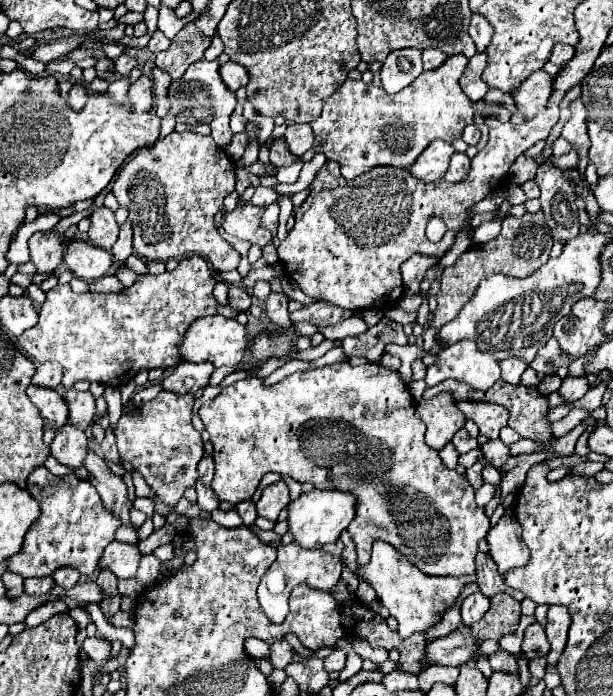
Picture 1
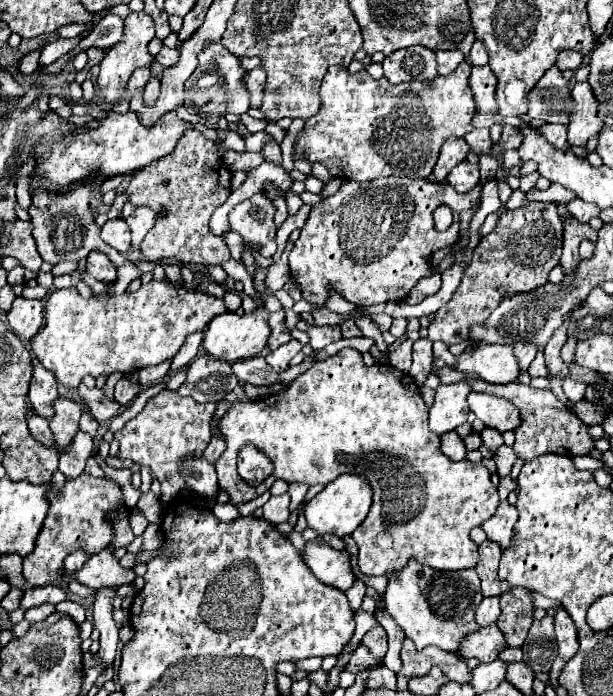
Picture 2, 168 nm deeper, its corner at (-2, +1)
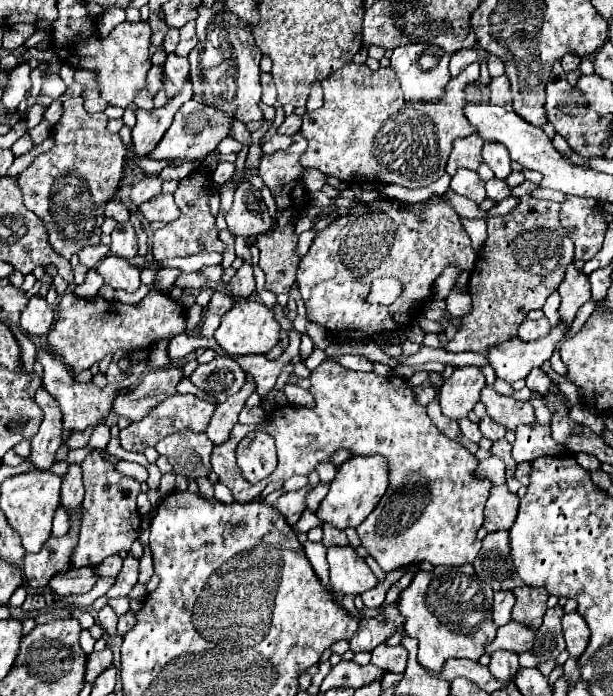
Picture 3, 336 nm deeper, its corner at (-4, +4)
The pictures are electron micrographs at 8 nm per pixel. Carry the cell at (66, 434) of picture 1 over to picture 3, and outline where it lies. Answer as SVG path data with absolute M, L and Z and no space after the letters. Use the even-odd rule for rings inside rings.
M78 463L68 465L66 475L62 477L62 505L66 509L76 509L82 503L82 467Z

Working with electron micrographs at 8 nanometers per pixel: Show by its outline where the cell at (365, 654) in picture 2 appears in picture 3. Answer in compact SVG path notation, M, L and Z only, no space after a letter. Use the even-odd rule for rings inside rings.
M378 645L378 649L372 651L372 663L380 669L392 671L392 673L402 673L406 669L406 649L404 647L388 647L388 645Z

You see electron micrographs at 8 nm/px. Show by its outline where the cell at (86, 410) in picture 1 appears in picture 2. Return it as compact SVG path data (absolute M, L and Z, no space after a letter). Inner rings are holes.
M80 384L78 392L80 396L84 396L84 400L88 400L88 410L92 412L92 416L96 416L98 422L112 420L122 408L122 404L118 404L116 400L108 400L100 388L86 388L84 384Z

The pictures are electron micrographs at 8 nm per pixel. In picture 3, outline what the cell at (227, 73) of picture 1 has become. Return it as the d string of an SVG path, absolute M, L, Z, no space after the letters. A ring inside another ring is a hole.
M262 73L262 103L274 105L276 103L276 87L270 73Z

